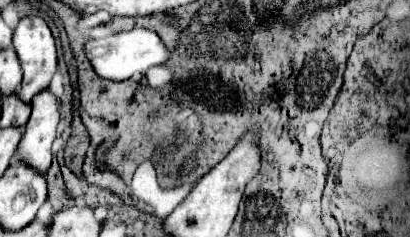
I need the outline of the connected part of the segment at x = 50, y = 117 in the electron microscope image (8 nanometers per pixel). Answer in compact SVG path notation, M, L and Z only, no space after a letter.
M51 91L33 97L33 113L17 145L17 159L37 173L45 173L51 165L51 145L59 121L59 103Z

